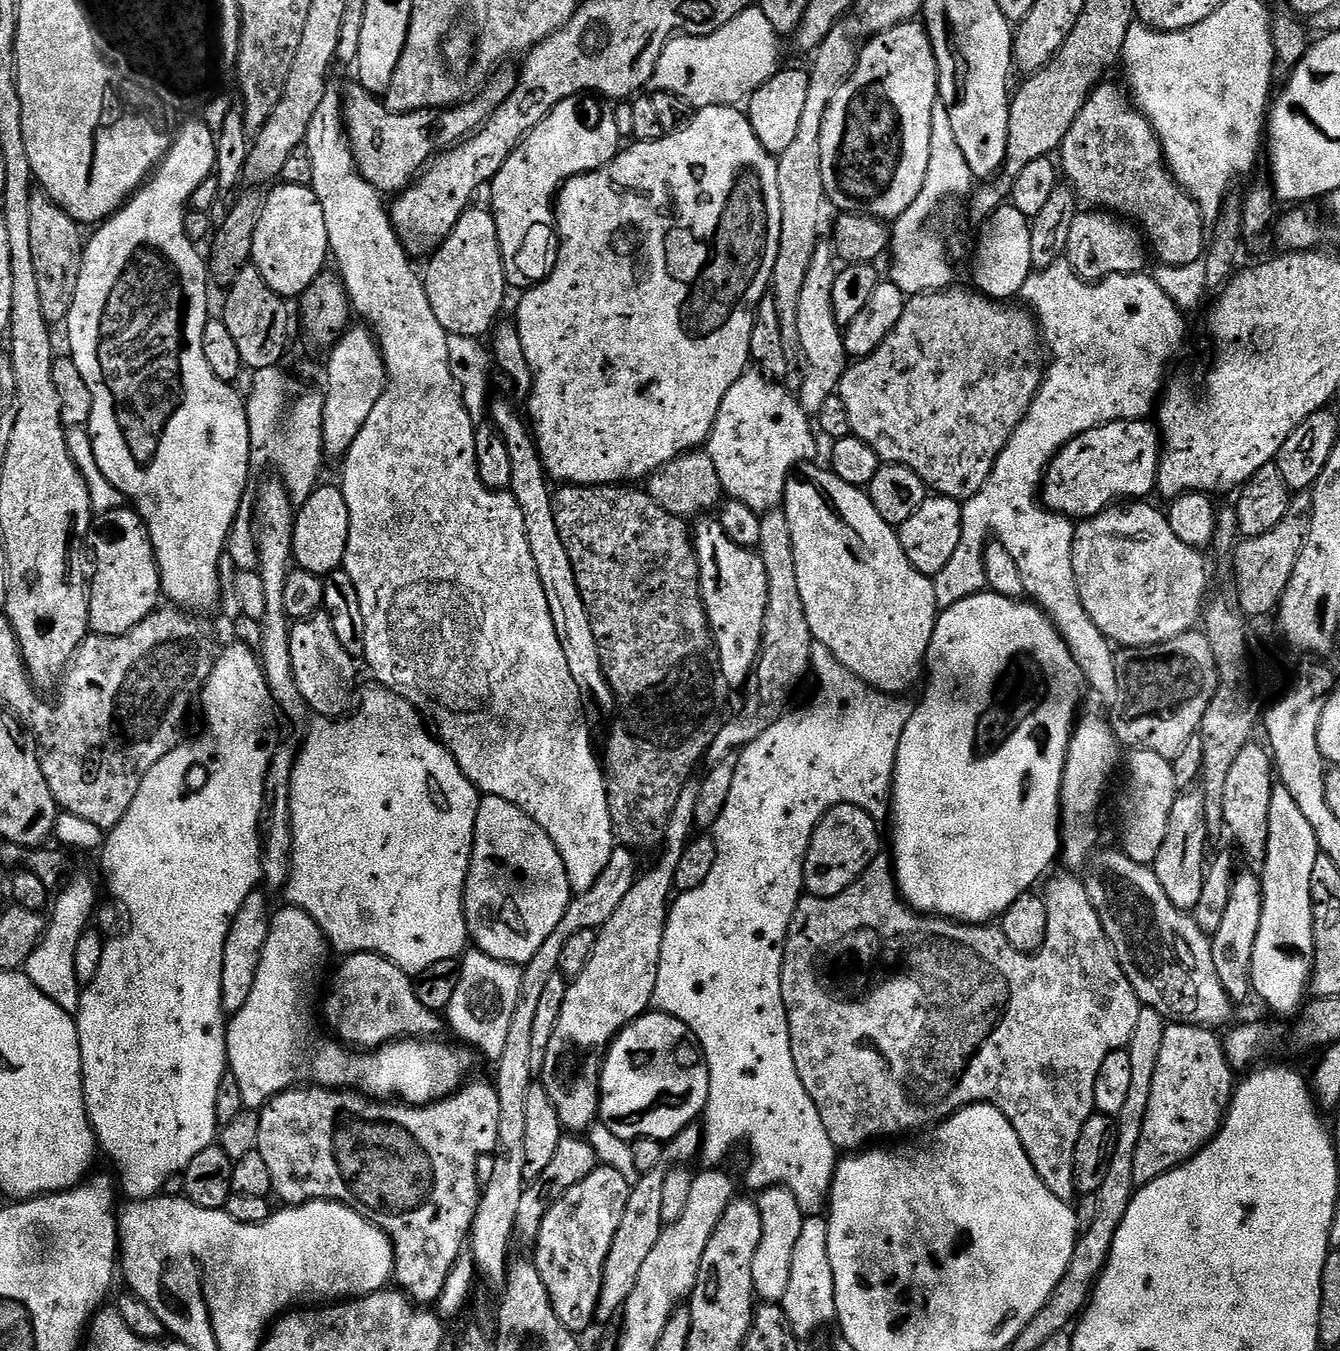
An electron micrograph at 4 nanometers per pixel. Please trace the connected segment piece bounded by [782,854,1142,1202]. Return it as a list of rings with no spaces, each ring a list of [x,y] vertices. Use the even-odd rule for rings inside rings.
[[[888,854],[875,856],[870,862],[870,866],[866,866],[864,873],[849,888],[842,890],[842,894],[838,894],[837,896],[809,896],[805,894],[800,897],[798,906],[794,910],[794,918],[790,922],[788,937],[784,943],[782,1002],[786,1006],[786,1014],[788,1015],[790,1050],[794,1054],[794,1066],[798,1070],[798,1078],[802,1078],[802,1086],[806,1086],[806,1094],[810,1094],[810,1098],[814,1098],[814,1106],[818,1106],[818,1114],[822,1114],[822,1126],[826,1126],[826,1134],[830,1134],[830,1142],[834,1142],[834,1146],[838,1150],[863,1149],[865,1146],[879,1141],[876,1140],[879,1136],[900,1136],[903,1132],[916,1134],[921,1130],[927,1130],[939,1124],[942,1120],[948,1119],[948,1117],[954,1115],[958,1110],[969,1108],[972,1104],[993,1104],[995,1108],[1002,1110],[1002,1114],[1006,1114],[1006,1118],[1010,1118],[1010,1126],[1014,1126],[1014,1130],[1018,1130],[1018,1138],[1022,1142],[1022,1146],[1026,1150],[1026,1154],[1030,1158],[1034,1170],[1038,1174],[1038,1178],[1042,1178],[1042,1182],[1046,1182],[1046,1190],[1050,1190],[1050,1194],[1054,1194],[1054,1198],[1062,1198],[1069,1202],[1077,1199],[1078,1193],[1076,1183],[1074,1182],[1074,1146],[1078,1146],[1078,1134],[1082,1134],[1082,1126],[1086,1126],[1088,1119],[1096,1112],[1094,1082],[1098,1082],[1098,1069],[1101,1068],[1102,1062],[1106,1062],[1106,1054],[1127,1049],[1130,1038],[1134,1034],[1134,1025],[1138,1023],[1138,1014],[1142,1005],[1136,996],[1134,986],[1130,986],[1130,982],[1122,970],[1120,960],[1116,956],[1116,951],[1112,948],[1110,938],[1098,918],[1098,910],[1094,910],[1094,902],[1090,902],[1090,894],[1086,890],[1083,879],[1071,871],[1064,870],[1061,876],[1054,877],[1048,885],[1046,884],[1043,885],[1043,888],[1045,888],[1042,888],[1042,895],[1046,902],[1046,942],[1037,952],[1019,952],[1018,950],[1014,950],[1014,946],[1010,946],[1010,942],[1006,938],[1003,927],[993,926],[991,923],[962,924],[958,920],[950,920],[943,916],[915,912],[912,907],[904,903],[904,897],[900,895],[900,887],[896,885],[896,870],[892,862],[892,857]]]

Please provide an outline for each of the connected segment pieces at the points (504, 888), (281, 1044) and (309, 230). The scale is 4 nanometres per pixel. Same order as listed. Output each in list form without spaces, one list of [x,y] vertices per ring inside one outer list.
[[[481,795],[478,818],[474,826],[472,864],[468,867],[468,877],[464,887],[464,913],[466,914],[468,935],[471,943],[479,951],[490,954],[490,958],[498,958],[502,962],[517,966],[528,964],[530,958],[534,958],[534,954],[538,954],[538,949],[541,948],[542,942],[546,942],[546,938],[550,938],[550,934],[554,934],[554,926],[558,926],[558,922],[562,922],[562,914],[566,914],[568,904],[572,901],[573,895],[574,893],[566,874],[566,866],[562,862],[562,854],[558,854],[554,842],[550,842],[550,834],[546,834],[546,830],[542,830],[542,826],[538,826],[538,822],[534,822],[534,818],[530,818],[530,814],[526,814],[518,806],[514,806],[514,802],[506,802],[506,798],[498,798],[497,796]]]
[[[283,906],[271,913],[270,934],[262,950],[262,962],[258,962],[258,978],[254,978],[254,990],[250,998],[227,1021],[228,1066],[238,1078],[238,1090],[242,1090],[244,1107],[259,1110],[273,1100],[280,1092],[295,1088],[305,1082],[315,1082],[321,1088],[355,1090],[373,1098],[395,1098],[405,1104],[430,1104],[451,1096],[465,1083],[468,1071],[472,1068],[471,1047],[456,1044],[439,1044],[439,1039],[405,1038],[381,1044],[371,1050],[357,1050],[345,1046],[339,1039],[327,1040],[316,1033],[316,1016],[312,1013],[312,1003],[316,1000],[316,979],[324,968],[324,959],[330,953],[328,939],[324,931],[300,908]]]
[[[286,183],[276,187],[271,189],[272,193],[267,193],[264,208],[258,218],[258,230],[254,230],[251,263],[256,265],[262,278],[266,278],[270,290],[274,290],[279,296],[285,298],[291,298],[291,296],[300,298],[303,297],[306,289],[320,277],[321,272],[325,271],[327,264],[324,263],[329,263],[330,260],[326,218],[322,218],[322,206],[311,187],[303,188]]]

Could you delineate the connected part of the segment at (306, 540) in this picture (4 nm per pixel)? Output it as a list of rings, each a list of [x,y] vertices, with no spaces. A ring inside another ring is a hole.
[[[321,483],[313,490],[305,504],[299,505],[296,514],[296,525],[294,526],[294,534],[292,535],[292,558],[295,567],[306,570],[310,574],[321,578],[329,576],[335,568],[343,565],[349,534],[350,510],[346,510],[346,498],[342,494],[342,490],[335,483]]]

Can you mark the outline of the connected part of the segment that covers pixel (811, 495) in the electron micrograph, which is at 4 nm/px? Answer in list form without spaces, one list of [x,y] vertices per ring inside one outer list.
[[[805,462],[799,463],[788,476],[788,480],[785,483],[784,499],[782,503],[782,511],[786,514],[786,522],[790,522],[790,538],[794,538],[794,567],[798,569],[798,594],[802,594],[802,606],[806,610],[806,622],[810,622],[810,630],[812,631],[812,639],[815,643],[826,646],[826,650],[830,650],[830,654],[834,654],[834,658],[841,666],[848,672],[853,672],[859,680],[864,680],[871,688],[877,688],[880,692],[890,692],[893,694],[907,693],[907,688],[915,682],[916,679],[921,679],[922,669],[925,667],[928,659],[928,647],[930,646],[930,638],[934,634],[936,629],[936,617],[938,615],[938,609],[936,606],[936,585],[933,577],[927,576],[919,572],[917,568],[910,562],[910,558],[906,558],[906,550],[902,550],[902,542],[900,541],[900,533],[893,525],[888,524],[882,518],[882,514],[878,514],[878,510],[874,510],[874,502],[870,502],[867,491],[863,488],[855,488],[850,486],[850,482],[842,482],[842,478],[838,478],[827,467],[819,468],[819,463]]]

